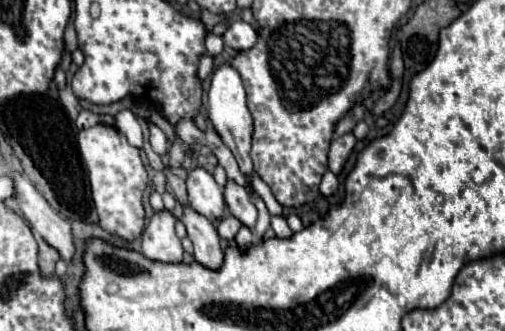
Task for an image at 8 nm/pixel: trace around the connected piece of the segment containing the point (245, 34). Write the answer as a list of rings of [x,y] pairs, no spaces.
[[[233,22],[223,34],[223,42],[229,48],[251,48],[257,42],[257,30],[247,22]]]

